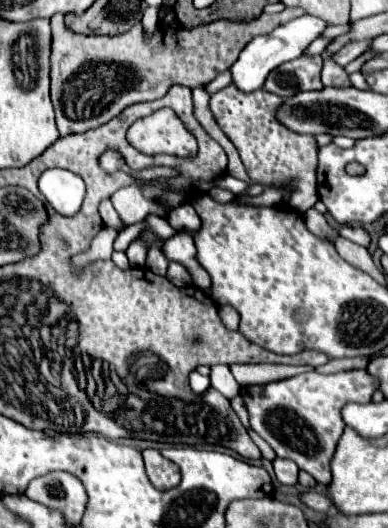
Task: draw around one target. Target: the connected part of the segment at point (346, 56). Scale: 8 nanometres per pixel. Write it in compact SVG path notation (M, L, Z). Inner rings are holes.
M353 41L353 43L347 43L339 53L333 55L333 61L337 61L337 65L345 67L353 59L357 59L357 55L361 55L367 47L369 47L369 41Z

